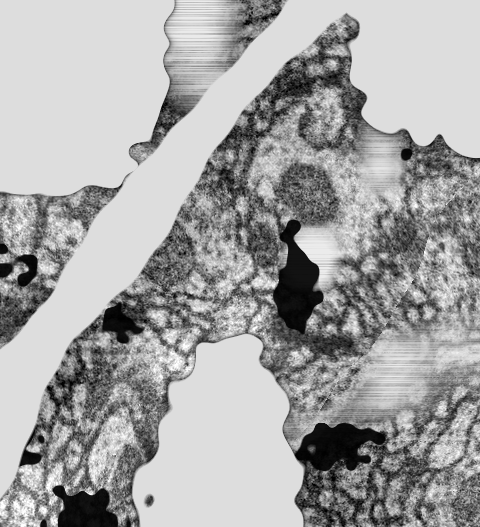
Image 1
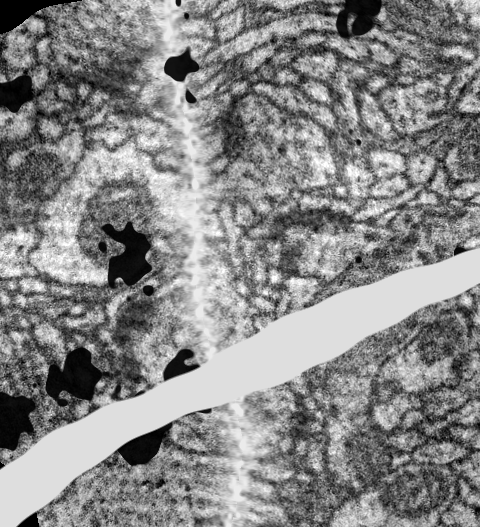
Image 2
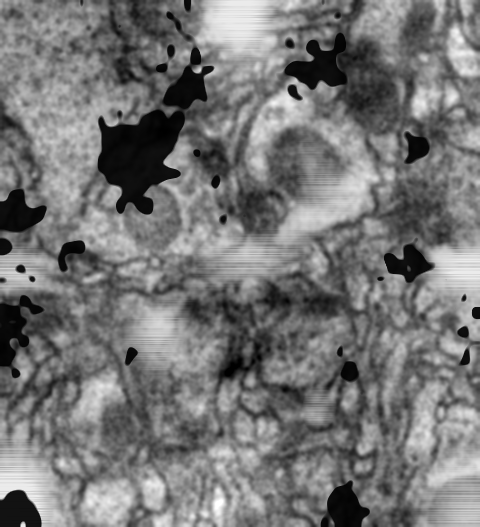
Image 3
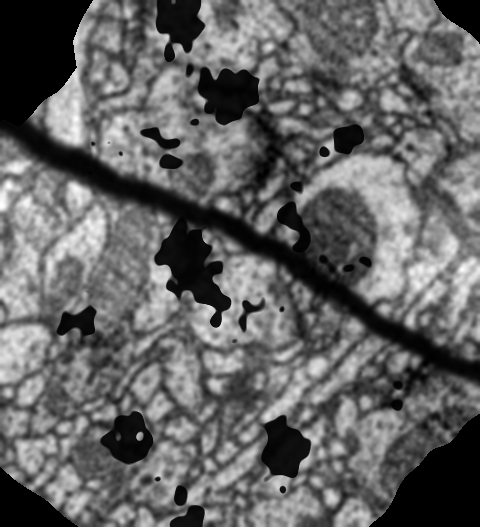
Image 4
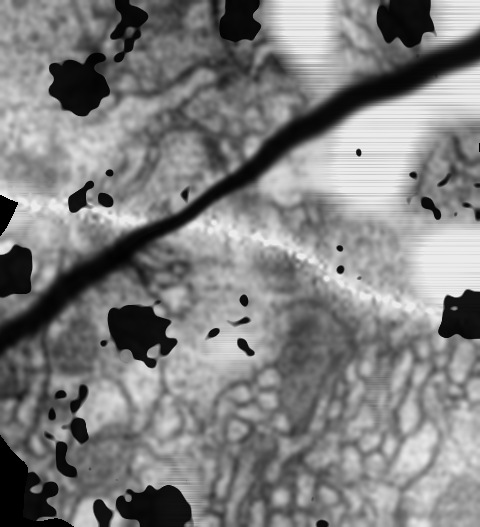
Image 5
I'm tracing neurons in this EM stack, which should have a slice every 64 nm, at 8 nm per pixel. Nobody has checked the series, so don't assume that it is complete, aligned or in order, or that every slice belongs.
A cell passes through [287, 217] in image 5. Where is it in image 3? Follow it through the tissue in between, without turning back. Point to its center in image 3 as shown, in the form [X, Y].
[340, 237]

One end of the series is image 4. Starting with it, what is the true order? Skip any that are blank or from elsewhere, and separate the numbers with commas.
4, 2, 3, 1, 5

